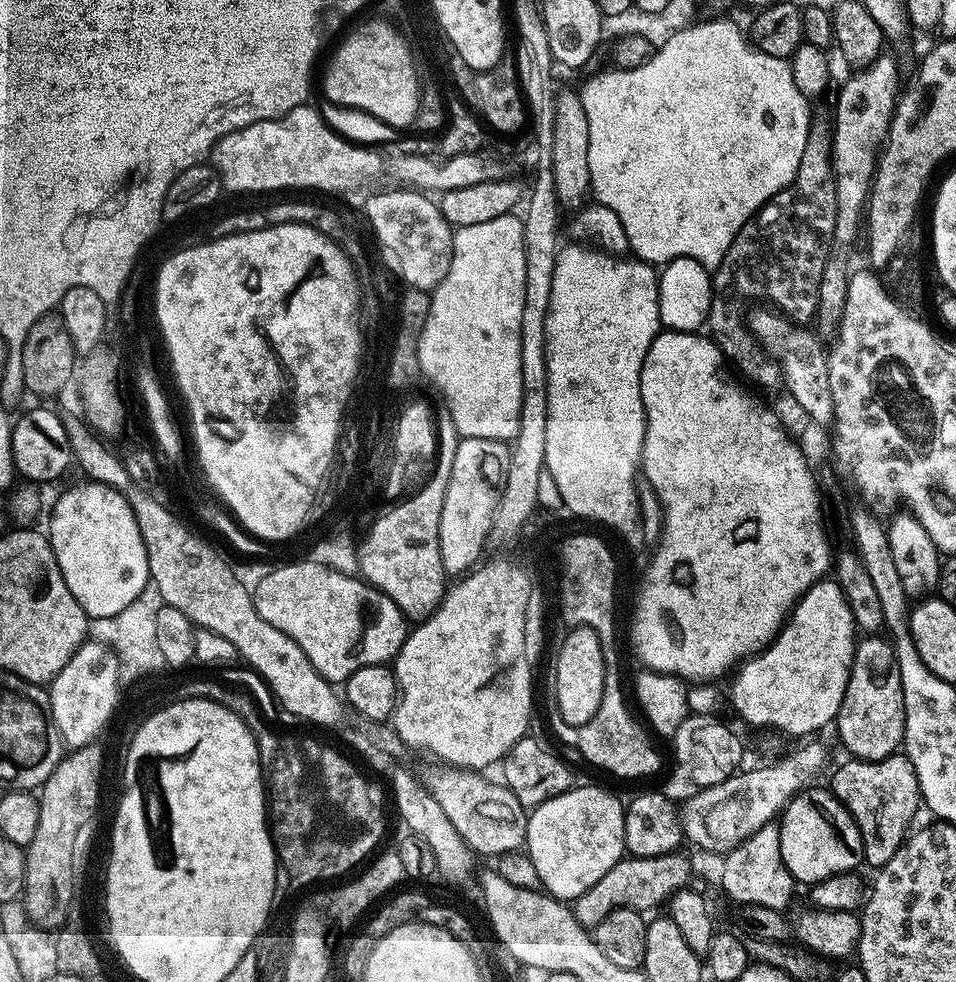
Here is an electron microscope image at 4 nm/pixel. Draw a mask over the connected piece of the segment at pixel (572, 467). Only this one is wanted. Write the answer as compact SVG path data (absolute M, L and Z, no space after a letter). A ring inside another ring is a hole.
M580 242L569 243L569 248L561 247L556 253L556 265L553 270L553 284L550 286L550 300L548 313L545 314L545 370L546 370L546 386L548 387L548 409L546 410L546 442L545 442L545 458L543 467L553 476L554 482L557 483L557 488L563 500L563 507L572 511L574 515L581 516L584 520L597 520L600 524L605 524L608 528L613 528L626 543L632 548L645 547L646 541L643 536L643 526L640 524L639 504L636 501L634 490L634 476L642 464L644 454L644 403L642 402L642 366L646 354L650 350L650 346L654 342L654 338L660 335L662 325L659 318L658 298L659 298L659 282L657 280L658 272L653 265L639 258L625 258L620 254L613 254L608 250L601 250L596 246L585 246Z

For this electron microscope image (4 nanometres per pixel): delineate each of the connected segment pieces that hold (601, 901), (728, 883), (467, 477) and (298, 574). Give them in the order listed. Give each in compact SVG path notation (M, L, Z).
M679 851L667 852L664 856L654 858L625 858L607 872L586 894L582 894L574 902L574 911L578 922L589 930L594 930L606 914L619 908L656 908L672 899L677 892L689 887L688 879L692 876L692 864Z
M777 823L762 826L737 848L728 852L723 859L723 890L739 905L762 905L783 911L796 887L796 881L781 862L780 830Z
M466 436L457 443L438 530L445 573L452 574L459 568L469 567L476 552L482 551L488 544L487 534L507 480L511 456L509 445L503 440Z
M314 565L311 568L284 568L282 574L262 577L266 583L260 584L259 593L255 596L258 614L270 626L277 627L283 634L289 635L313 663L314 670L329 682L346 681L350 674L354 674L354 670L362 670L362 666L395 661L405 638L408 637L410 624L404 611L386 593L379 592L377 588L355 575L347 576L323 565Z

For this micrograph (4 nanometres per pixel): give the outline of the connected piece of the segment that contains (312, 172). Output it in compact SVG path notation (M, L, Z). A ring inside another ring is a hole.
M302 103L276 120L254 122L217 140L210 153L210 164L221 185L232 192L272 192L275 188L321 188L324 192L336 192L387 170L388 164L380 153L383 151L345 140L324 121L321 109L310 105Z

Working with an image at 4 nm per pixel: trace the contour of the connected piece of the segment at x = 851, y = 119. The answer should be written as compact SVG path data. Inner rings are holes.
M881 54L871 66L853 71L851 75L836 98L832 130L832 173L836 175L834 240L837 245L850 243L859 232L861 235L872 177L876 175L878 157L887 141L898 99L896 64L888 54Z

